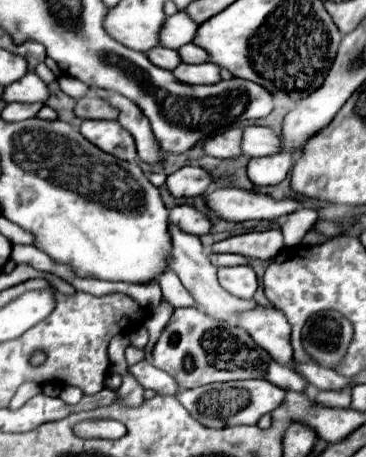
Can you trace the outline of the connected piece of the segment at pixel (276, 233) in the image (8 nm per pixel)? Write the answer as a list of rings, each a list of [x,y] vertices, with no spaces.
[[[281,229],[251,231],[211,245],[211,253],[237,253],[249,259],[273,259],[283,249]]]

